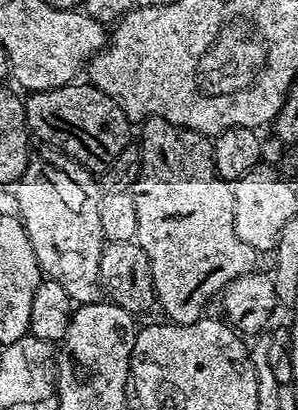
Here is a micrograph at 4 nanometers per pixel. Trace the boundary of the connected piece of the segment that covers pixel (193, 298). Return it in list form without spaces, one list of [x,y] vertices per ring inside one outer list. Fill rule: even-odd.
[[[147,118],[140,123],[141,139],[139,145],[141,147],[141,171],[139,172],[139,180],[132,188],[132,196],[135,200],[135,217],[139,223],[137,229],[136,241],[143,248],[143,252],[147,252],[147,260],[151,264],[151,276],[155,284],[155,292],[157,293],[156,305],[161,306],[161,310],[166,314],[170,323],[182,326],[183,324],[195,324],[206,313],[205,305],[208,304],[209,298],[216,299],[218,295],[224,291],[225,287],[231,285],[236,278],[244,274],[254,273],[253,266],[259,258],[259,251],[251,248],[251,244],[243,244],[243,240],[239,240],[239,236],[235,232],[235,196],[230,183],[221,178],[217,174],[215,168],[215,160],[213,159],[213,144],[206,135],[196,134],[194,130],[188,130],[182,126],[171,124],[162,118]]]

